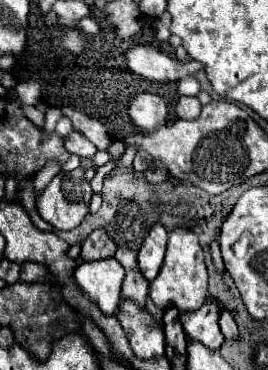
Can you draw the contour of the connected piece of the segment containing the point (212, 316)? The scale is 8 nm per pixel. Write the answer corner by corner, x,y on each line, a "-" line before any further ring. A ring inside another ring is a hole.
209,299
205,305
201,305
201,309
197,309
197,313
185,313
181,317
183,329
187,333
187,337
191,341
199,341
203,345
207,345
209,349
219,349
223,343
223,333
219,329
219,305
217,301

